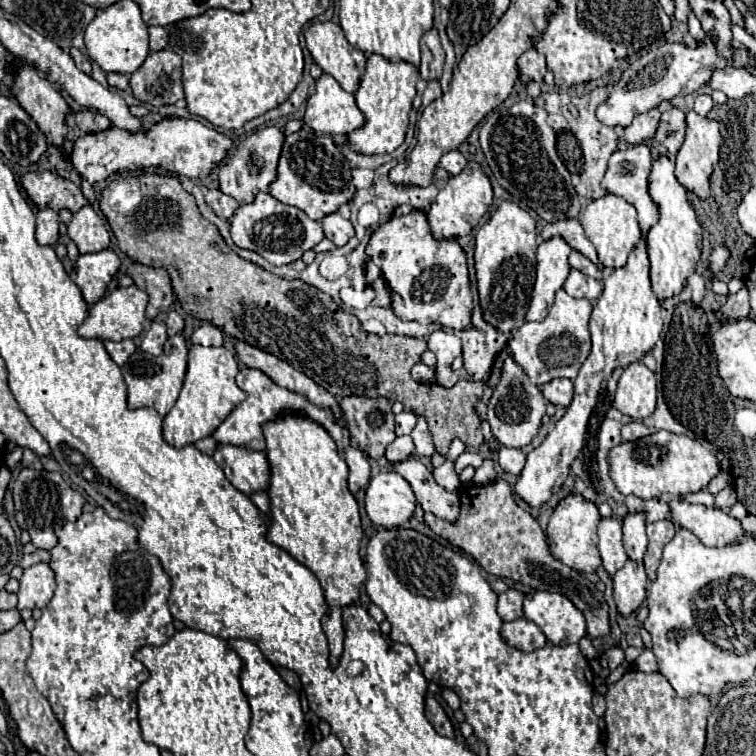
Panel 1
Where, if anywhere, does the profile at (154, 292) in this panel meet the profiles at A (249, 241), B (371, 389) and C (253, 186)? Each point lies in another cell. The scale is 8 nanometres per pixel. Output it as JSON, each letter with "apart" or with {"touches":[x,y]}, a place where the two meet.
{"A":"apart","B":{"touches":[164,269]},"C":"apart"}

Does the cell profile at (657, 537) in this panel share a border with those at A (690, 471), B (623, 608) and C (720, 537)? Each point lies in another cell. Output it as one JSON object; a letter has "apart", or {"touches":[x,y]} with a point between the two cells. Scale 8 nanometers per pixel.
{"A":"apart","B":{"touches":[645,572]},"C":{"touches":[673,522]}}

